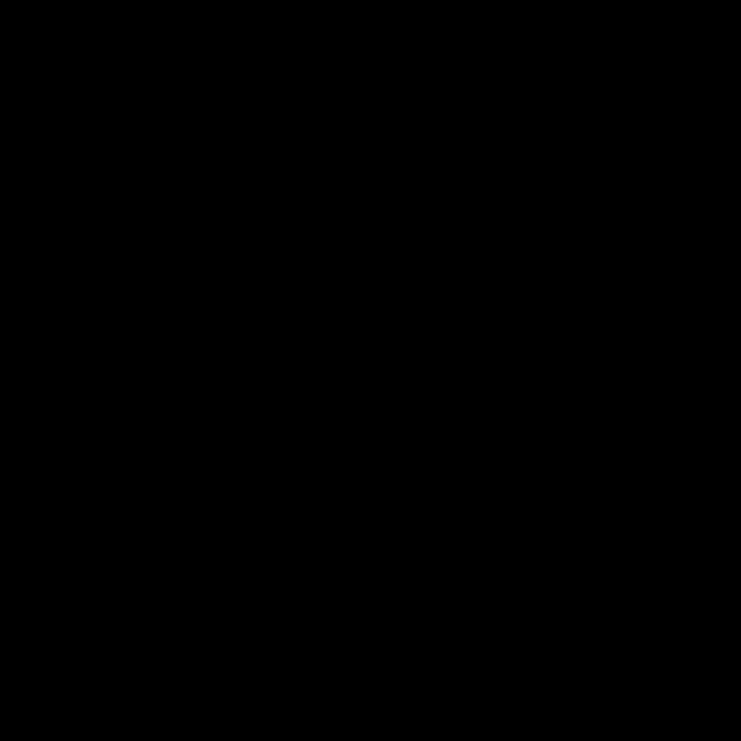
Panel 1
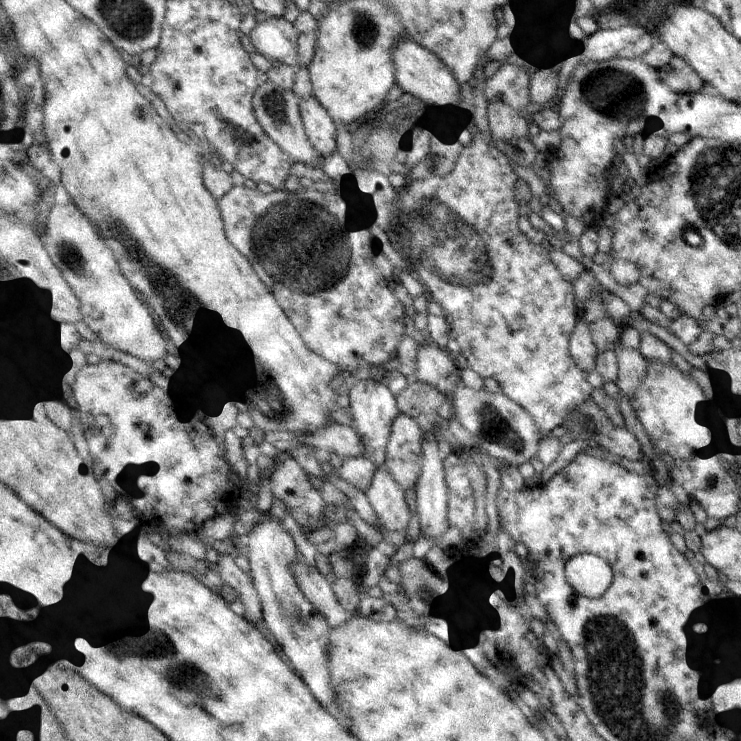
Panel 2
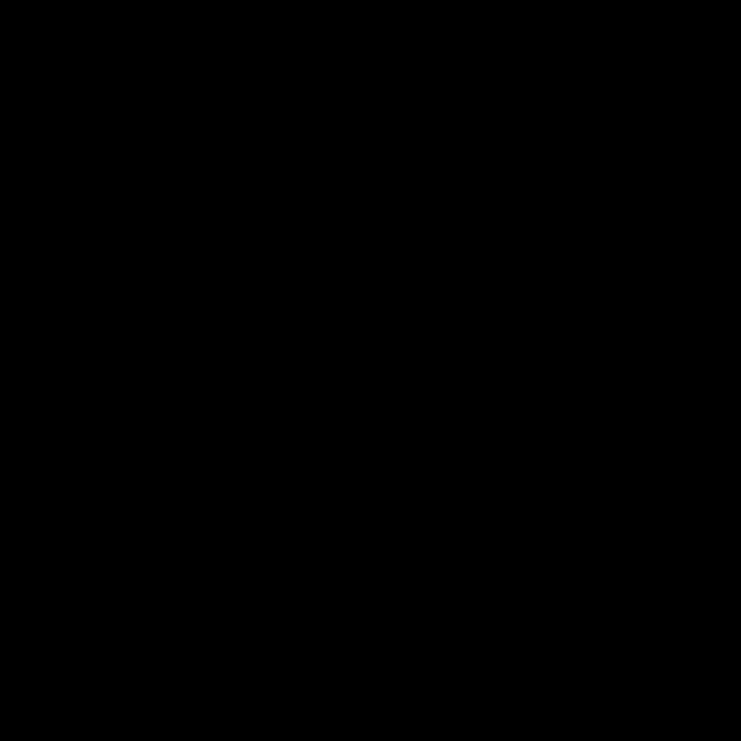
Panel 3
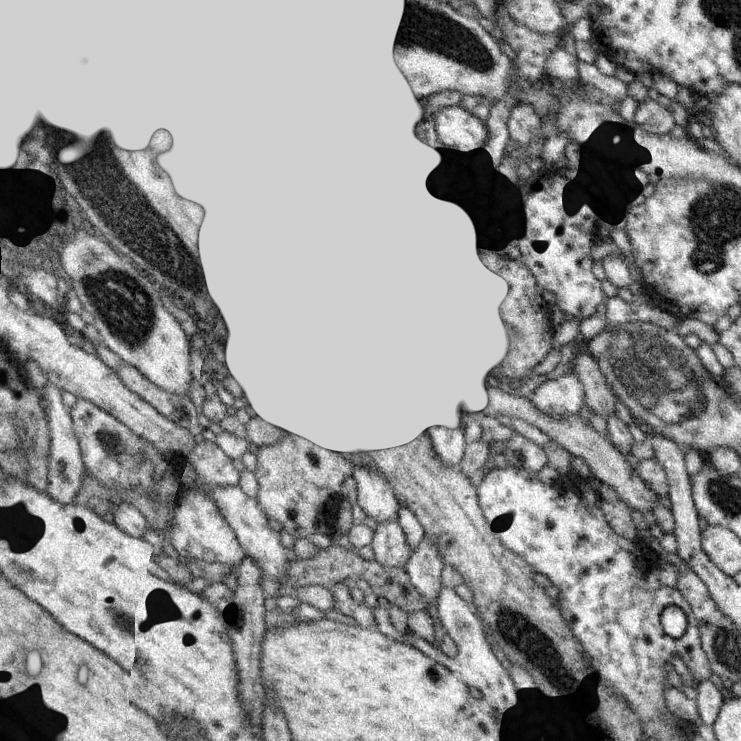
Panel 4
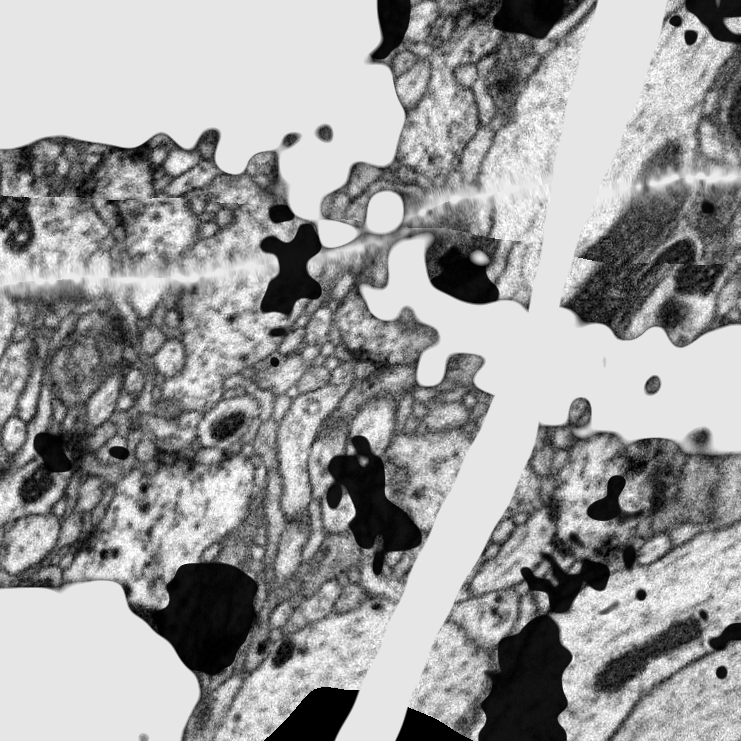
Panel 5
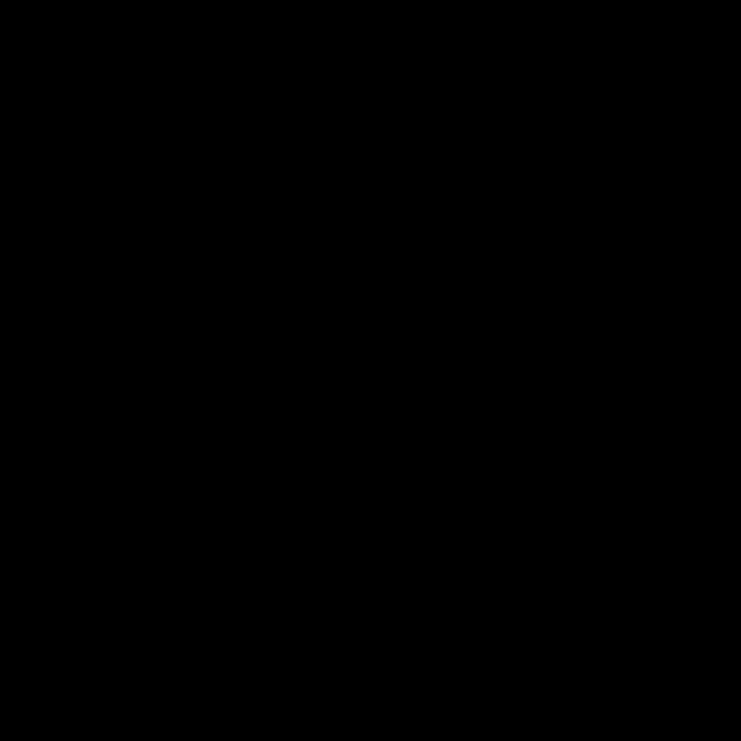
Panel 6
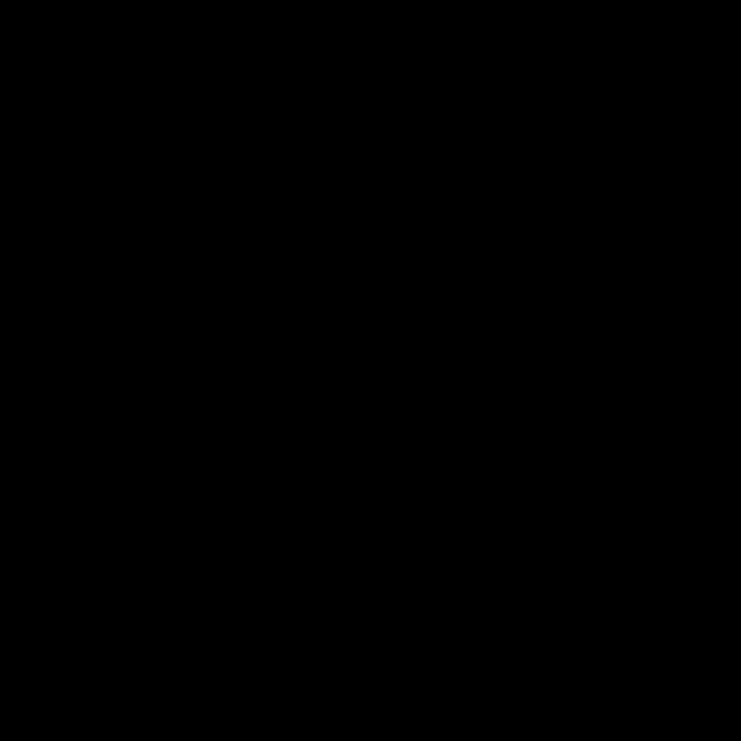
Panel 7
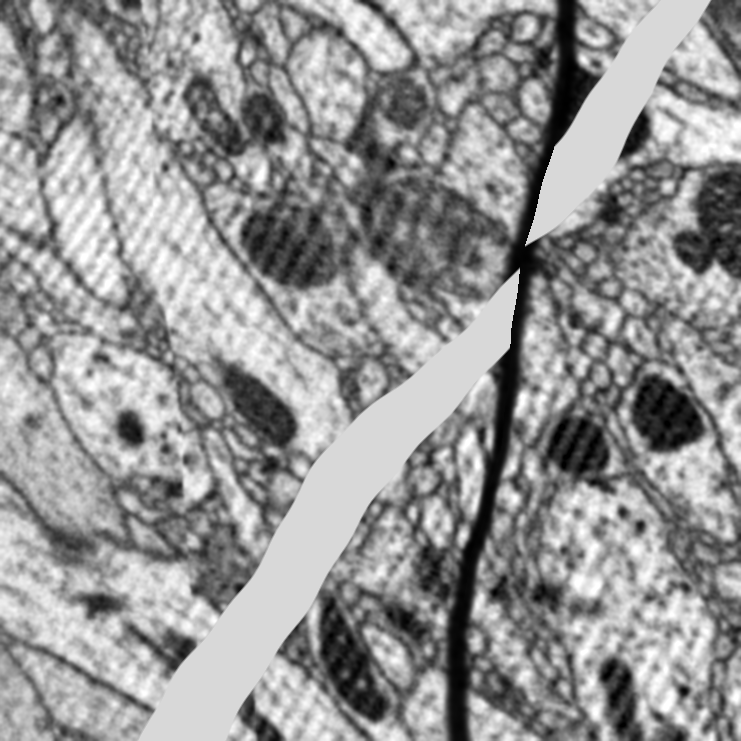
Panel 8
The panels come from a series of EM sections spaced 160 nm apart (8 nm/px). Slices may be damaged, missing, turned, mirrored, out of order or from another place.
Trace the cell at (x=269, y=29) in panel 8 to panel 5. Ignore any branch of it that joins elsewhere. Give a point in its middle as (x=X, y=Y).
(x=415, y=27)

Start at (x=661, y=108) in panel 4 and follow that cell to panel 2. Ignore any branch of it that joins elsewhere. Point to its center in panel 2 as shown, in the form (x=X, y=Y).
(x=681, y=79)

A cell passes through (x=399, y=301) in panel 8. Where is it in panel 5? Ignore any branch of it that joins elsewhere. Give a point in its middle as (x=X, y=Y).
(x=282, y=377)

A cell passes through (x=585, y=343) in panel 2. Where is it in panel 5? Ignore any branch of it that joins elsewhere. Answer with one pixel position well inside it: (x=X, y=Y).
(x=170, y=360)

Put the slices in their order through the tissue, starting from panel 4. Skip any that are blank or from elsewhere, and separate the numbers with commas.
4, 5, 2, 8

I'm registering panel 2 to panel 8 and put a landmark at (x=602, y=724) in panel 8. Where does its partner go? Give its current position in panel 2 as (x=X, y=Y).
(x=594, y=694)

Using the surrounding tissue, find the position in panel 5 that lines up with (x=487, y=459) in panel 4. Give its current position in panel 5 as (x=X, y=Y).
(x=248, y=434)

